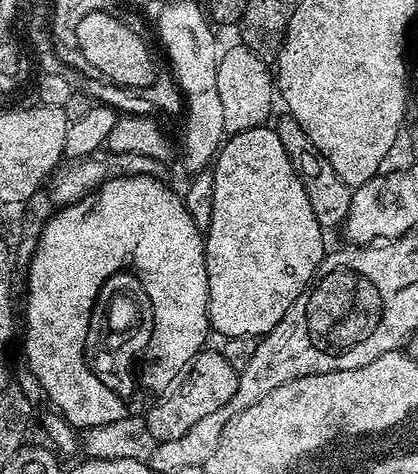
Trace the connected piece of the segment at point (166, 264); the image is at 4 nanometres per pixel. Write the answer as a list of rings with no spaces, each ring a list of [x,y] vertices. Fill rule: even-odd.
[[[115,176],[105,180],[93,191],[82,197],[81,200],[75,201],[73,204],[67,204],[56,209],[57,213],[50,215],[42,225],[42,234],[38,240],[37,249],[31,258],[27,267],[29,273],[29,293],[25,296],[25,360],[27,363],[27,371],[35,374],[35,378],[39,382],[44,399],[50,400],[54,404],[52,406],[55,412],[62,416],[70,424],[73,429],[84,430],[91,426],[103,426],[103,422],[115,422],[119,418],[131,418],[132,416],[140,416],[149,411],[162,396],[166,395],[176,385],[179,377],[188,368],[190,362],[195,359],[197,353],[206,347],[205,339],[211,336],[211,325],[209,322],[209,287],[207,286],[207,266],[205,265],[205,237],[202,229],[195,226],[195,222],[191,222],[191,214],[187,214],[184,199],[180,195],[177,196],[168,188],[169,185],[164,179],[157,179],[151,176]]]

